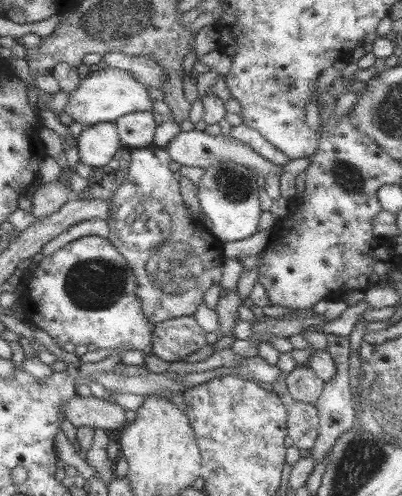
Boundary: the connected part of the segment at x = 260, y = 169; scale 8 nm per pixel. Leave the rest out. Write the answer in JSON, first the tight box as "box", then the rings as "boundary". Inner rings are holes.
{"box":[165,129,282,179],"boundary":[[[194,129],[189,132],[179,132],[165,147],[169,156],[172,156],[173,162],[178,162],[183,166],[198,166],[199,168],[205,169],[217,162],[219,164],[227,162],[232,167],[237,167],[240,164],[248,168],[249,172],[252,172],[256,177],[261,176],[264,179],[272,174],[280,176],[282,173],[282,165],[276,165],[265,160],[252,148],[228,136],[221,136],[220,133],[217,136],[209,136],[204,131],[198,132]]]}

